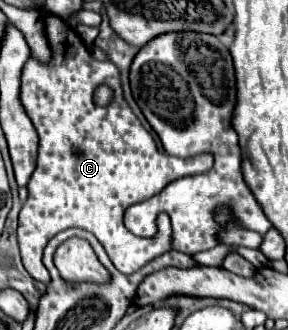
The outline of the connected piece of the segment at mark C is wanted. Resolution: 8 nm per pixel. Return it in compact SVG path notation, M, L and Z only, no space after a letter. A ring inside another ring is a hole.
M44 16L44 36L48 40L48 46L52 50L50 62L42 64L30 54L30 60L24 64L22 70L22 88L20 88L20 100L30 116L32 124L36 126L36 132L40 136L40 150L38 150L38 166L28 182L28 200L24 202L18 217L17 241L20 254L22 254L22 264L28 270L30 276L44 284L51 280L50 274L42 262L44 246L48 244L50 238L54 238L58 232L66 228L84 228L92 232L104 250L108 252L112 264L116 270L122 274L132 274L140 270L144 264L154 260L156 256L162 256L164 252L172 250L172 226L168 214L158 214L158 232L154 240L138 238L126 230L122 224L124 210L136 202L148 200L154 194L158 194L166 184L184 178L184 176L194 176L208 172L212 168L214 158L210 154L200 154L194 158L174 158L164 152L158 152L158 146L152 138L152 134L140 124L140 120L134 116L132 108L124 100L122 94L122 84L120 84L120 70L114 68L112 62L100 62L94 60L88 46L82 42L80 36L76 36L76 30L62 18L58 16ZM100 84L108 84L114 90L114 100L112 104L106 106L96 106L94 104L94 90Z

